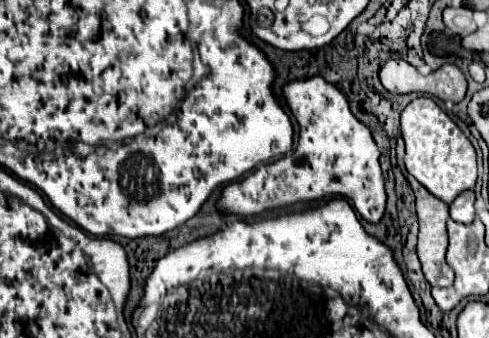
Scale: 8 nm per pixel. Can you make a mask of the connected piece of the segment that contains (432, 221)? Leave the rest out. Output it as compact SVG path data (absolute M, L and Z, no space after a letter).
M404 170L404 176L410 182L410 186L414 190L414 196L416 196L416 212L418 212L418 224L420 224L418 258L420 258L420 264L422 264L422 272L424 272L426 280L430 282L430 286L450 286L454 282L454 272L446 264L446 246L448 246L446 220L450 218L448 216L448 206L442 200L436 200L436 196L432 196L426 188L420 188L420 184L416 184L416 180L410 180L406 170Z

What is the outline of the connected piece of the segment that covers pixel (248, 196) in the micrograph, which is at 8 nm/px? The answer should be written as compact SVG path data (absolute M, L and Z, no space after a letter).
M324 78L294 80L284 86L286 102L298 120L298 148L272 164L264 164L238 184L224 188L218 210L228 214L254 216L264 210L278 210L296 202L342 196L356 206L368 222L380 222L386 206L380 152L370 130L354 118L346 98Z

